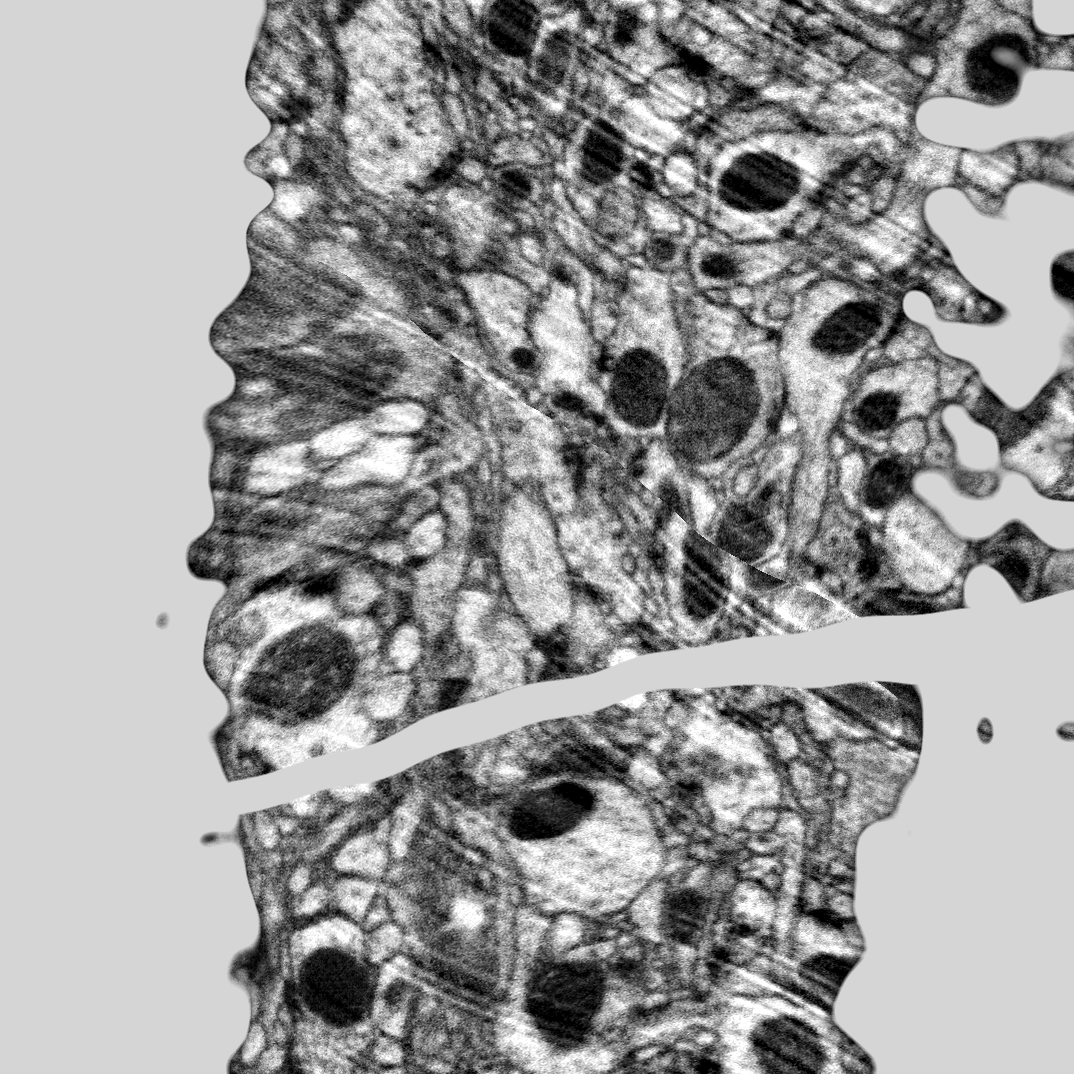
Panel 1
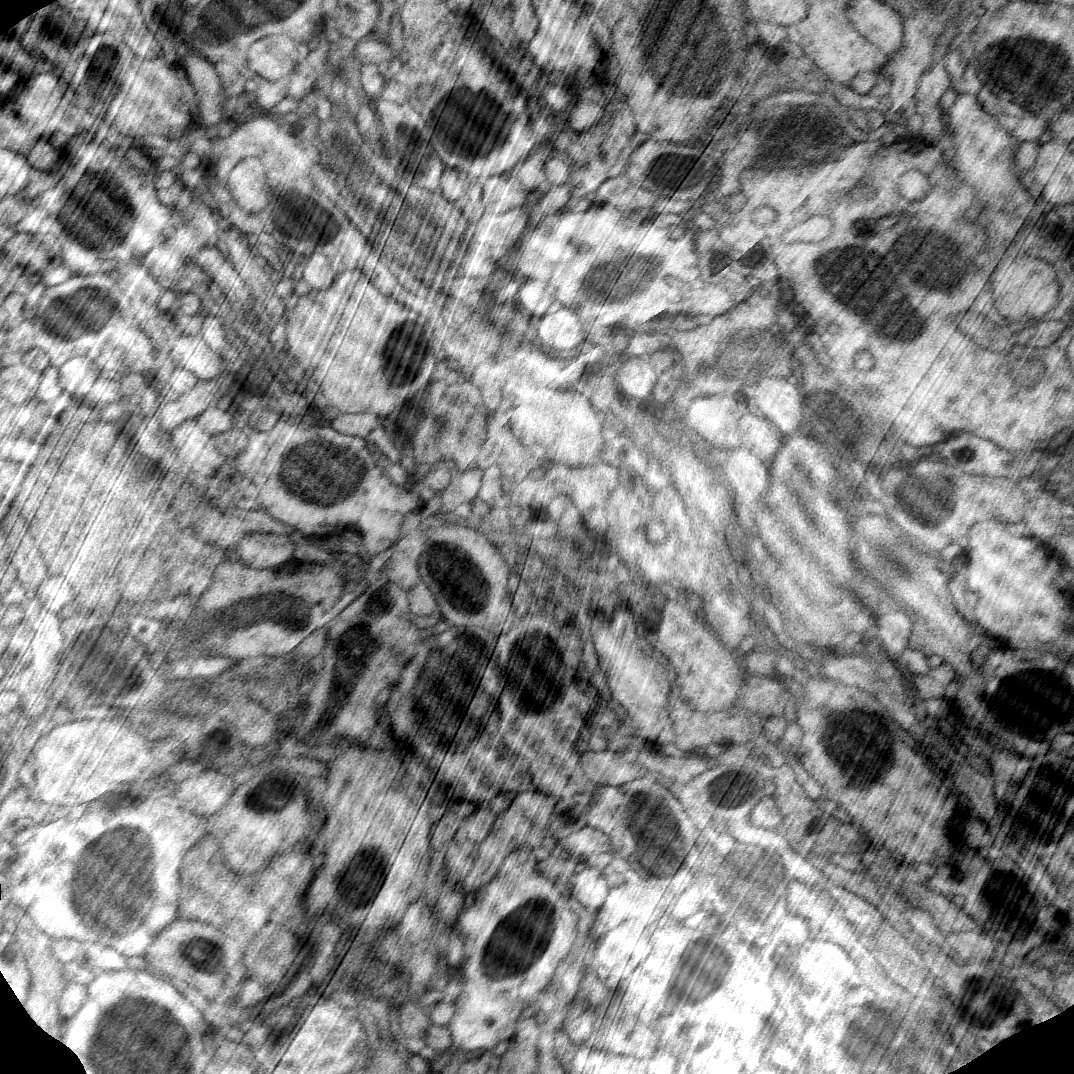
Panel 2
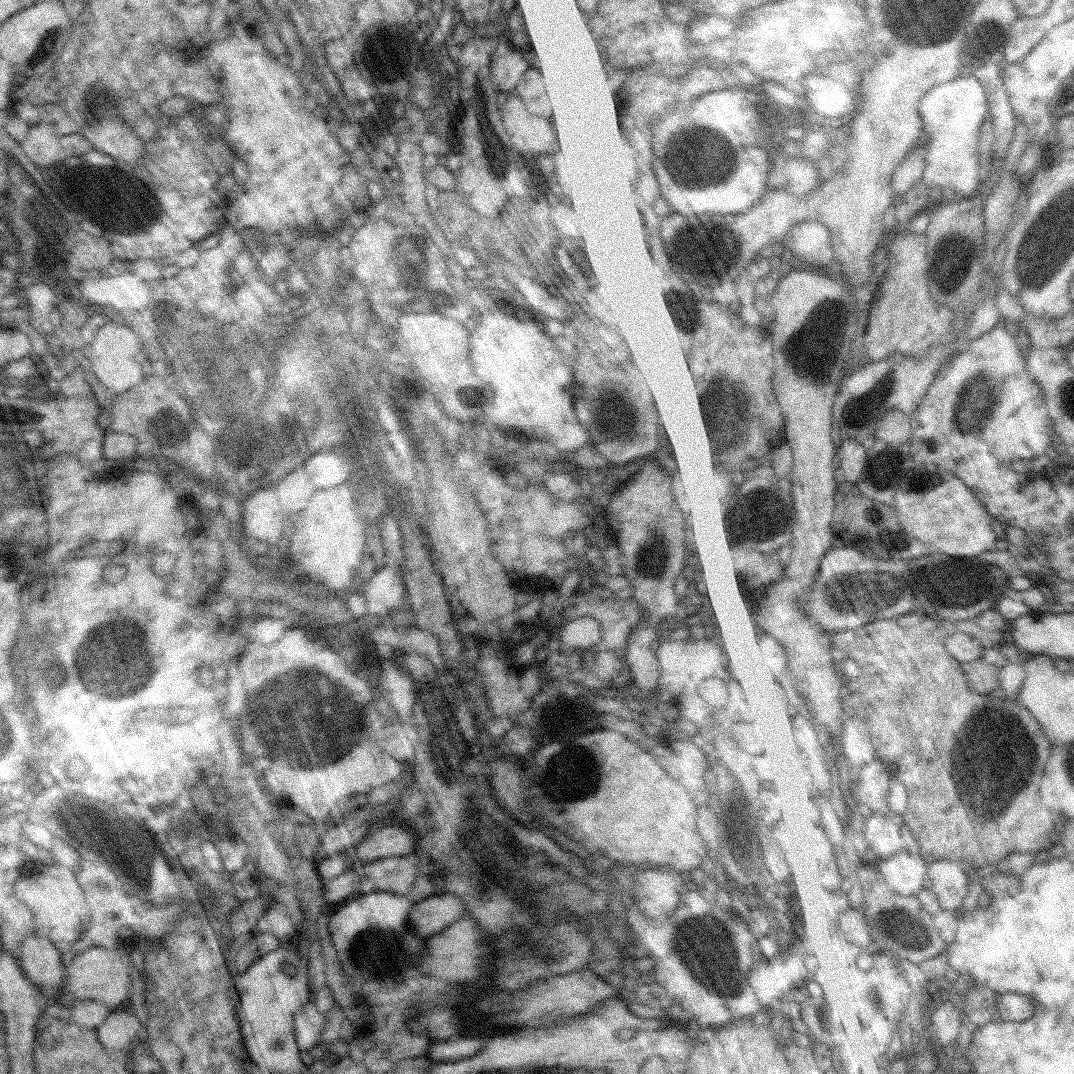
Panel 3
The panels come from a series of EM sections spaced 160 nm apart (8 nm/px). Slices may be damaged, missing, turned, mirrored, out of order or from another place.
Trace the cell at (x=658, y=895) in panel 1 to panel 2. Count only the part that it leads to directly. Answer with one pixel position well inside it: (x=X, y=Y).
(x=258, y=282)

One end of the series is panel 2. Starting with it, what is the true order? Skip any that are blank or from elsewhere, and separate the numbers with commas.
2, 1, 3

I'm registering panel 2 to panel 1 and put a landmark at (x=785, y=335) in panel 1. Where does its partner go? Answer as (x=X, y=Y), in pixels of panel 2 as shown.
(x=419, y=812)

